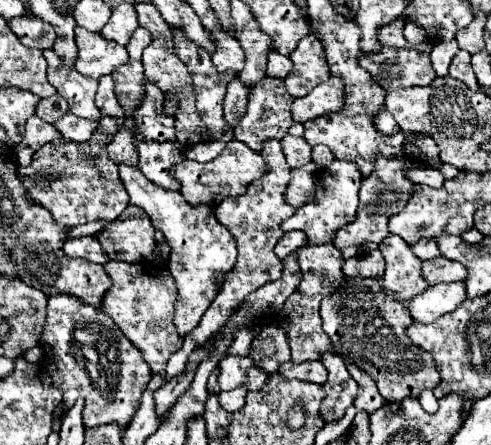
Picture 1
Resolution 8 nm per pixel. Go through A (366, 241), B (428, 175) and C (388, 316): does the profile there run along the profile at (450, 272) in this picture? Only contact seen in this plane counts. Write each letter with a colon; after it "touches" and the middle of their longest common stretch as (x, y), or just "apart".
A: apart
B: apart
C: apart

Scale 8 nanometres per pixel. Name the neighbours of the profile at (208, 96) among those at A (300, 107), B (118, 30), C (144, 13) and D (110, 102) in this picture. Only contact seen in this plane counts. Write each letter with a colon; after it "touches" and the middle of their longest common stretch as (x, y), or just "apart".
A: apart
B: apart
C: touches (172, 38)
D: apart

